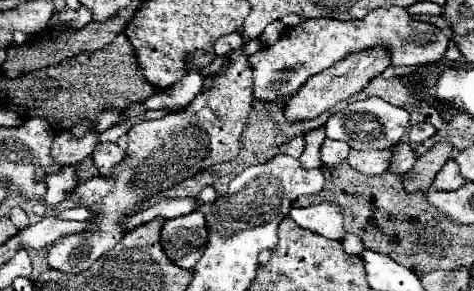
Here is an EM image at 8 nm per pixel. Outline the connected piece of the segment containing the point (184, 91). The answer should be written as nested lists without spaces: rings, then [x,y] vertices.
[[[191,70],[183,80],[175,82],[169,90],[155,92],[151,98],[147,98],[143,104],[147,110],[155,108],[187,108],[191,100],[201,92],[203,76],[199,70]]]

